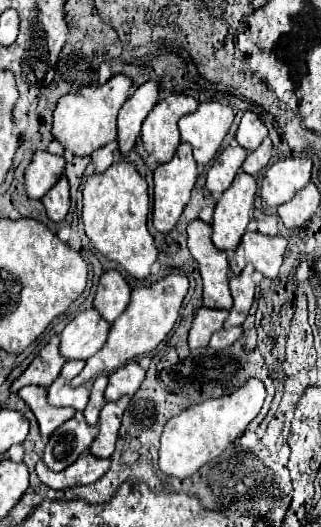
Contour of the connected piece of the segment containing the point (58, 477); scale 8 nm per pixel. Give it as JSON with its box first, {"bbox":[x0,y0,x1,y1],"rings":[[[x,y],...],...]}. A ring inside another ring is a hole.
{"bbox":[37,453,111,489],"rings":[[[83,453],[73,465],[69,465],[65,471],[55,473],[47,469],[43,461],[37,463],[37,475],[39,479],[51,487],[51,489],[69,489],[77,485],[91,485],[97,479],[101,479],[111,467],[111,459],[97,459],[91,453]]]}

